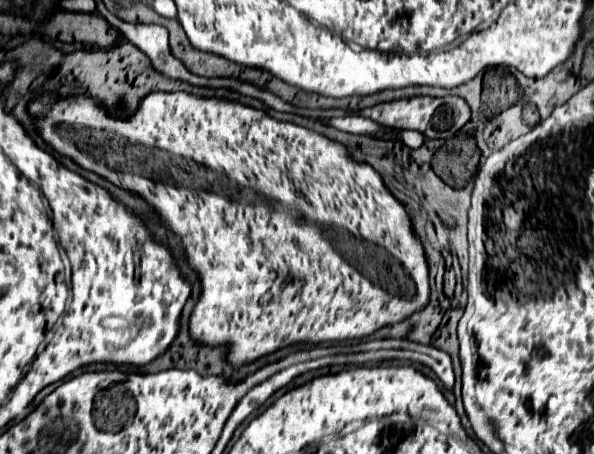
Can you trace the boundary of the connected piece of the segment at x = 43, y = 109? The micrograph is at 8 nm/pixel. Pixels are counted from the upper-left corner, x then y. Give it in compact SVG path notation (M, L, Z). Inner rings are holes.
M152 93L140 103L140 109L132 115L132 119L112 117L108 109L102 109L98 101L88 95L76 99L64 99L64 103L58 105L52 103L48 95L40 95L28 105L28 111L30 115L34 115L36 127L44 137L44 141L50 143L58 153L70 157L86 171L94 171L106 177L108 181L112 181L114 185L142 195L156 209L162 221L180 237L188 253L190 265L202 277L202 295L190 317L190 335L194 341L204 345L228 345L230 347L228 361L234 367L240 367L280 347L300 343L300 341L318 345L340 341L340 339L362 339L372 331L384 325L398 323L408 315L412 315L414 311L420 311L428 305L428 297L430 297L428 265L422 251L422 243L412 233L412 223L406 209L396 199L392 199L388 191L384 191L384 183L380 175L372 171L372 167L352 163L346 151L342 151L344 147L340 147L340 143L330 141L324 135L318 135L316 131L304 129L293 123L274 121L264 111L246 107L242 103L230 103L224 99L204 99L188 93ZM314 229L320 233L320 238L314 236Z

